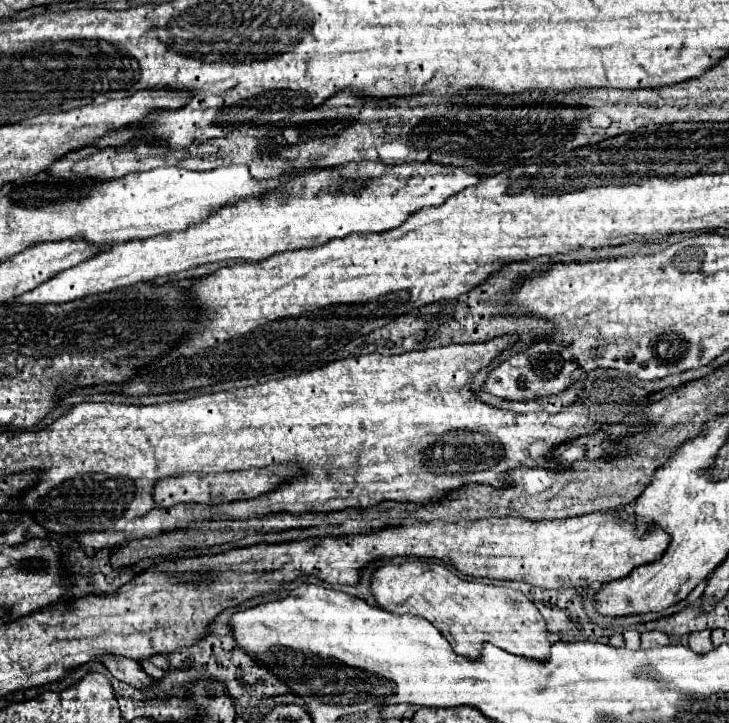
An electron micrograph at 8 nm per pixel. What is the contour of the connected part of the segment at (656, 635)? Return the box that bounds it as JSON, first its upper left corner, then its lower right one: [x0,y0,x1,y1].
[641,632,669,648]

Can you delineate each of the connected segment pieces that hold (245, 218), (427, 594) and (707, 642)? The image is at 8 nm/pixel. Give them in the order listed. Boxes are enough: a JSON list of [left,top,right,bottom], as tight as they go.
[[11,162,483,304],[371,560,551,662],[689,632,713,654]]

